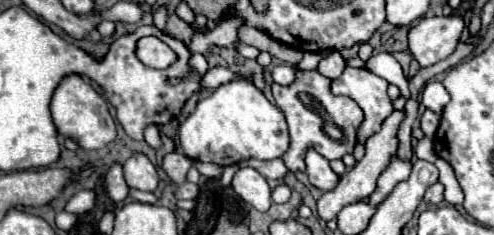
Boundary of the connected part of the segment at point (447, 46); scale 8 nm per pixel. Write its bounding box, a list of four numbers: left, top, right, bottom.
[408,16,464,66]

